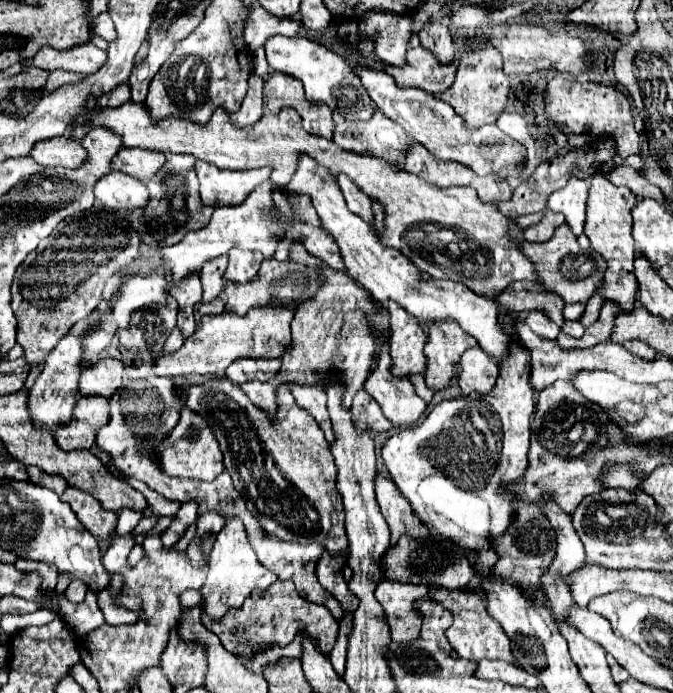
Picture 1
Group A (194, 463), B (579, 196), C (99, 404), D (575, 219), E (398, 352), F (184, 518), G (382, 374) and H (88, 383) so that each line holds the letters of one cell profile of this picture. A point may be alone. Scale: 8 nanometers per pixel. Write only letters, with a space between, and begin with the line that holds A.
A
B D
C
E
F
G
H

